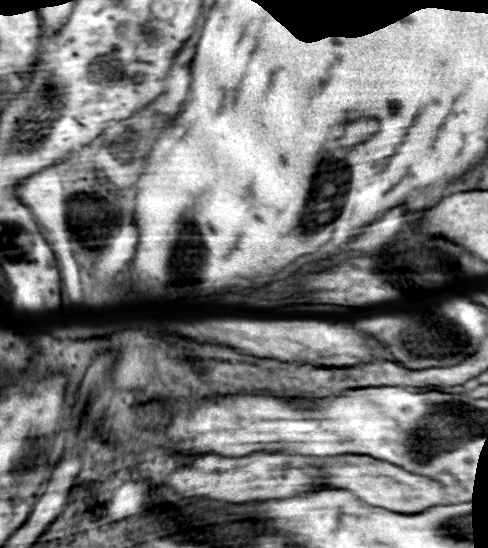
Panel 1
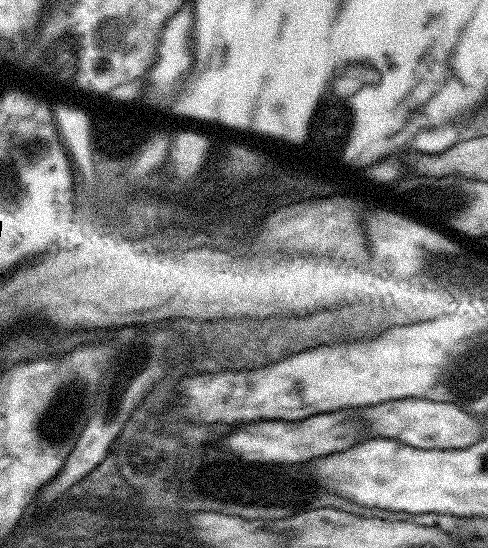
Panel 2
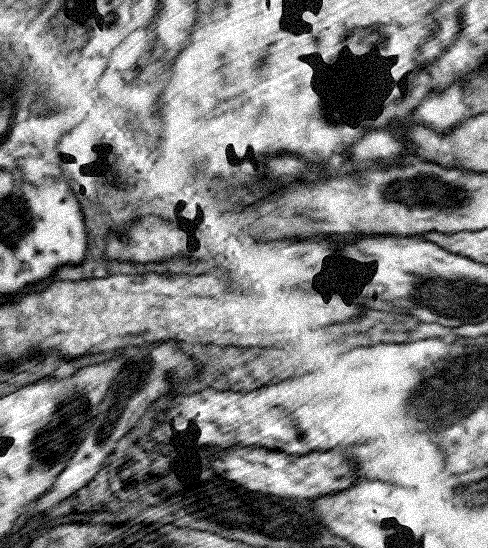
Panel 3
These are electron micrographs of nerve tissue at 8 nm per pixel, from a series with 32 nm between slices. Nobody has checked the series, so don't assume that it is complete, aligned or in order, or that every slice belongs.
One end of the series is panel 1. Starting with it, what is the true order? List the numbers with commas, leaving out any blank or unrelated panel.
1, 2, 3

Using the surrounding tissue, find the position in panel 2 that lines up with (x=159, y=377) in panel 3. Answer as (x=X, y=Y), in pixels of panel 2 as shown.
(x=163, y=357)

